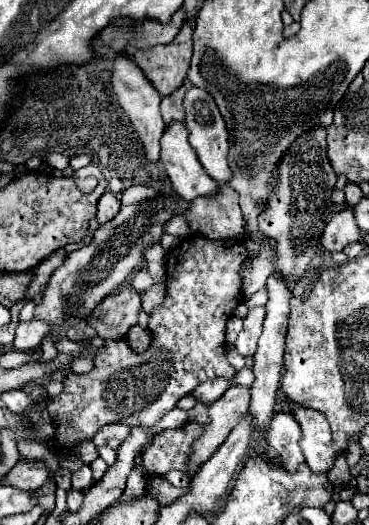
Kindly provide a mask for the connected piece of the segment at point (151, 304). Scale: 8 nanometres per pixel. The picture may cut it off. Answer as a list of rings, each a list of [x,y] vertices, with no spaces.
[[[153,289],[141,293],[141,299],[143,299],[143,311],[145,311],[147,315],[151,315],[151,313],[163,303],[165,295],[167,295],[165,291],[153,291]]]

